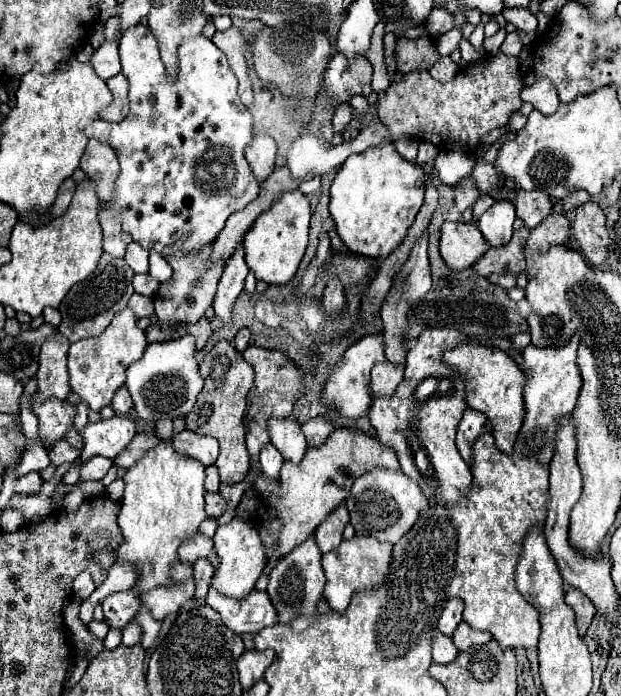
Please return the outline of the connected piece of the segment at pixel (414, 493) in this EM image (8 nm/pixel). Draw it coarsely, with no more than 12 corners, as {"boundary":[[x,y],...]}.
{"boundary":[[401,471],[357,477],[345,505],[357,535],[397,543],[429,507]]}

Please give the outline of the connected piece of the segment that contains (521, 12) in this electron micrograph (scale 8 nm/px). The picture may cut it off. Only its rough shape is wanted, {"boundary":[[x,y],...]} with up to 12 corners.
{"boundary":[[503,9],[503,17],[525,33],[537,31],[529,9]]}

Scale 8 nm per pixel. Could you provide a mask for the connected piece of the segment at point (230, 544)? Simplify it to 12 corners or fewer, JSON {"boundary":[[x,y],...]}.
{"boundary":[[255,523],[217,527],[211,585],[247,597],[265,567]]}

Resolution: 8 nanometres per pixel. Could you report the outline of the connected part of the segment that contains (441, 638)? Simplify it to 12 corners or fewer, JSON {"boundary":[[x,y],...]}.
{"boundary":[[435,631],[433,661],[453,663],[459,655],[451,637]]}

